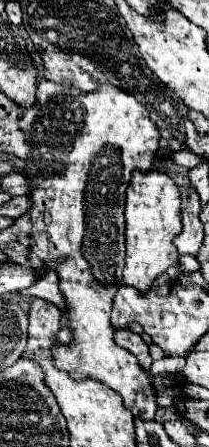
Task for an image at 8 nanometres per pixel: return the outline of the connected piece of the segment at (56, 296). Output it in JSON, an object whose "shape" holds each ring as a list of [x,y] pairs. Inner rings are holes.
{"shape":[[[46,273],[46,277],[42,277],[42,281],[38,281],[38,285],[32,285],[30,289],[22,289],[22,295],[30,295],[30,297],[38,297],[44,301],[54,303],[62,313],[68,313],[68,301],[60,289],[60,279],[58,273]]]}

